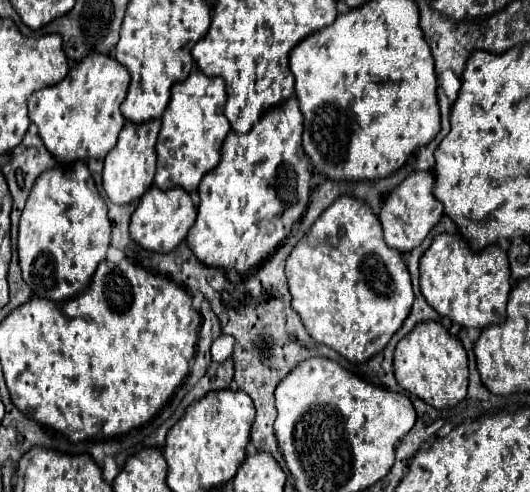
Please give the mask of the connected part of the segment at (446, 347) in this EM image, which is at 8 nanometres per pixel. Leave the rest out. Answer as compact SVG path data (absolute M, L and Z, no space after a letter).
M434 320L418 324L406 334L394 350L394 372L398 384L424 400L426 404L446 410L458 406L466 398L468 388L468 358L460 340L454 338L444 326Z

